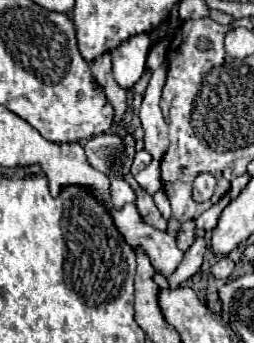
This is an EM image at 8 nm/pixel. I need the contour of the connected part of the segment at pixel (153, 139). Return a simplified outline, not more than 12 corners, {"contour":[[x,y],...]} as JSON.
{"contour":[[166,64],[152,72],[140,108],[144,148],[156,160],[168,148],[158,106]]}

